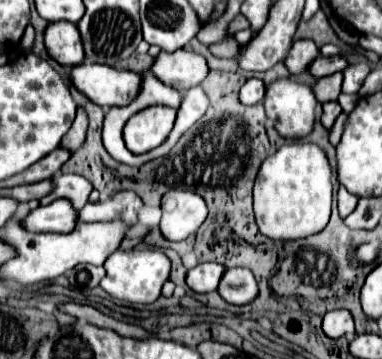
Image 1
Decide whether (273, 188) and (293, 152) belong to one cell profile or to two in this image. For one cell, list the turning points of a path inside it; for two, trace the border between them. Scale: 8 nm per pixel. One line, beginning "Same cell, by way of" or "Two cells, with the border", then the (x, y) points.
Same cell, by way of (280, 160)

